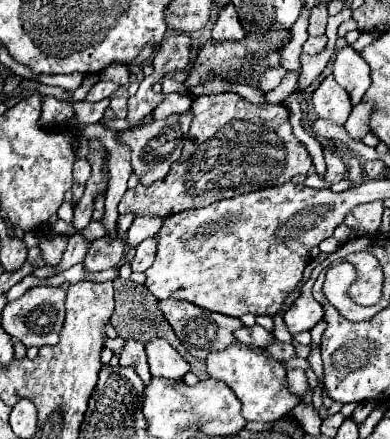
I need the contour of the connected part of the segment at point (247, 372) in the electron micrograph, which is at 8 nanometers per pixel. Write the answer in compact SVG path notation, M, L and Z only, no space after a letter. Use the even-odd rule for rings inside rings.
M237 341L235 345L229 345L223 351L209 353L205 365L209 377L223 381L237 395L237 399L243 405L245 421L273 423L279 421L279 417L287 415L299 403L299 399L287 389L285 367L279 361L275 361L265 349L247 347Z

